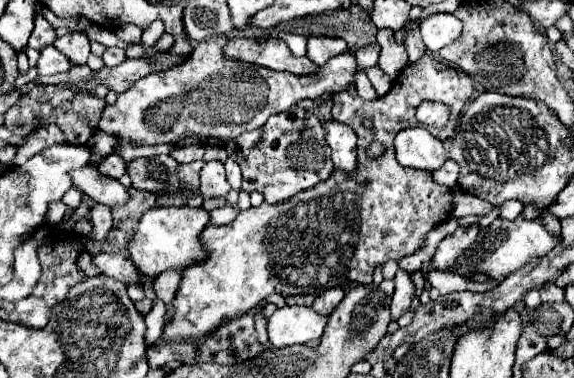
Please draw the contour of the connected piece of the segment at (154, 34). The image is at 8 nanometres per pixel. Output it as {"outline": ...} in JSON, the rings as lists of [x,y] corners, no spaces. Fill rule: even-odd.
{"outline":[[[153,21],[145,31],[143,31],[143,37],[141,37],[141,45],[151,45],[151,43],[157,43],[161,39],[161,35],[165,33],[165,25],[161,21]]]}

